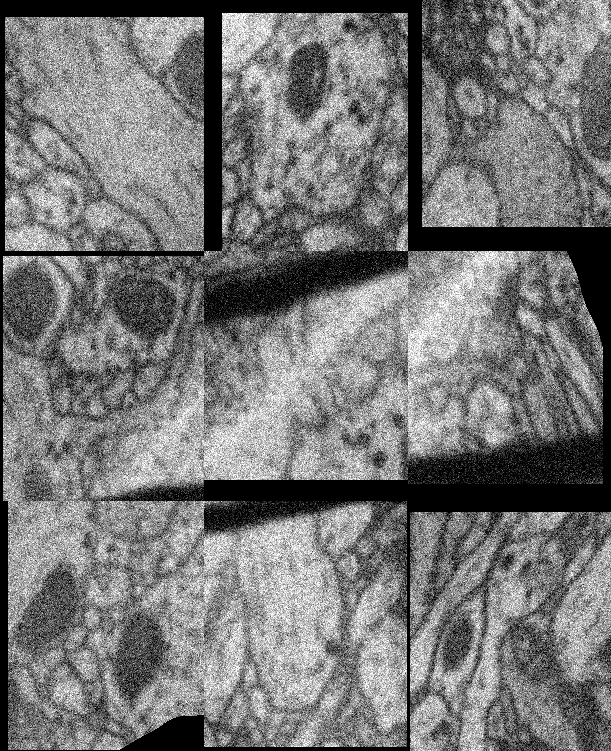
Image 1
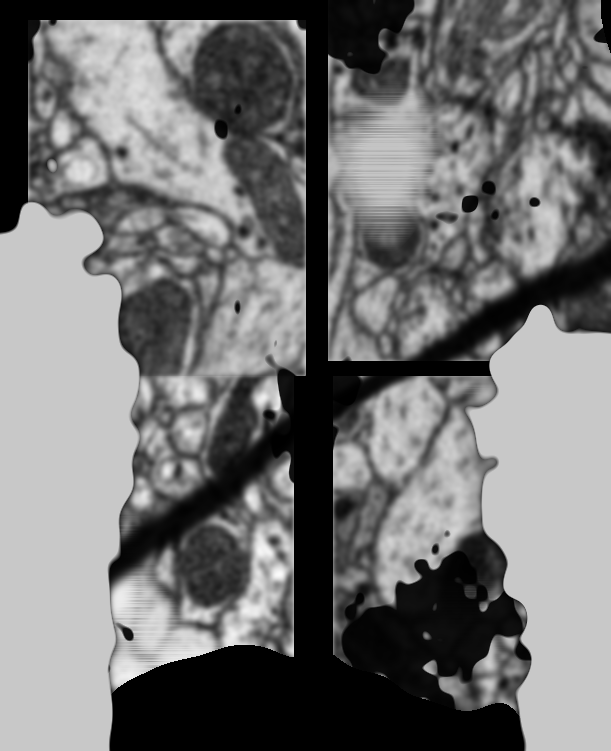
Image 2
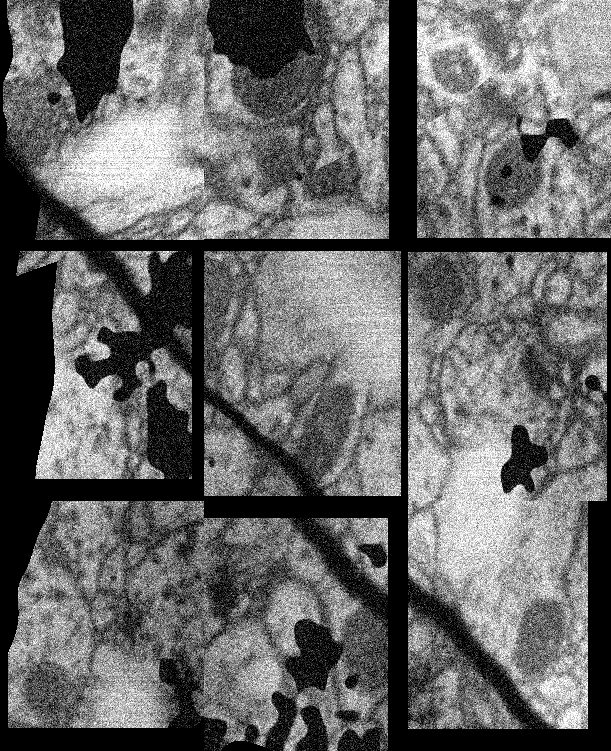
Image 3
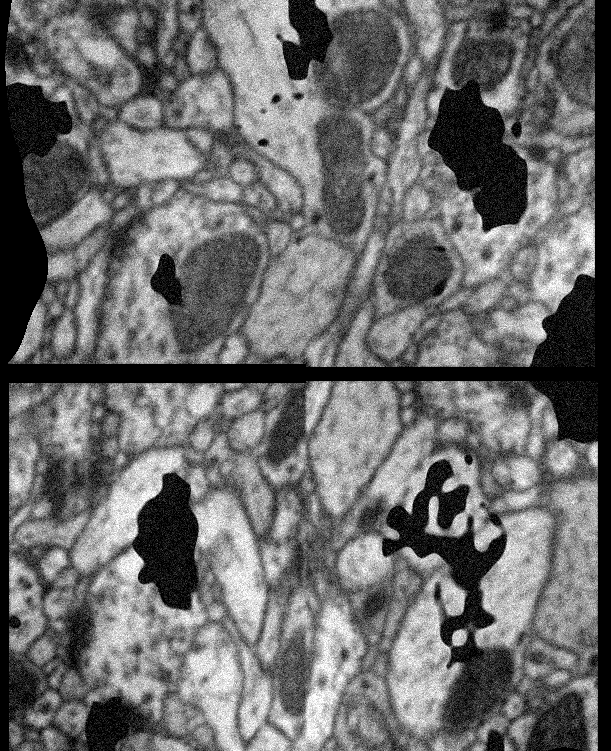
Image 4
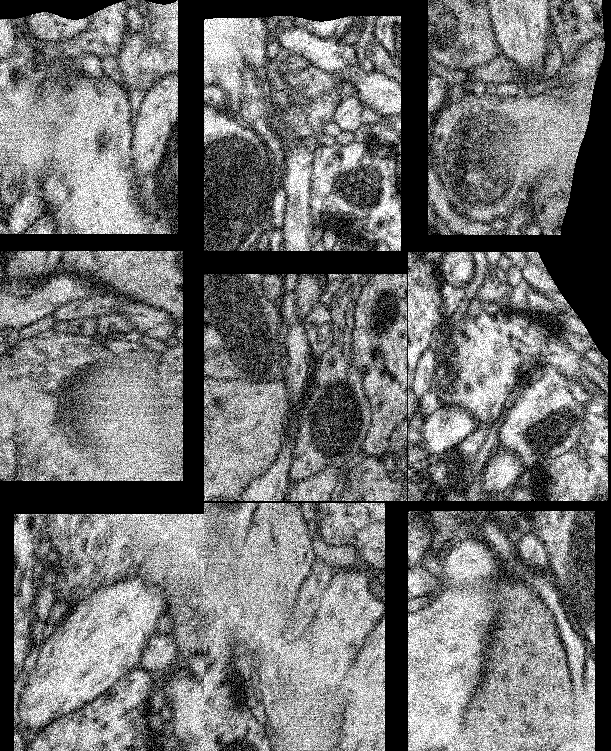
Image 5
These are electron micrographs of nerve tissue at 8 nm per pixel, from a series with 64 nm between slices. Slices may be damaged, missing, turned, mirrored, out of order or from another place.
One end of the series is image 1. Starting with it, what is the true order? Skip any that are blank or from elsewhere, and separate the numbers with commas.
1, 4, 2, 5, 3

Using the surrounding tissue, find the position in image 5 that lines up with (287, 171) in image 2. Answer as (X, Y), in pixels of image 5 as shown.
(255, 294)

